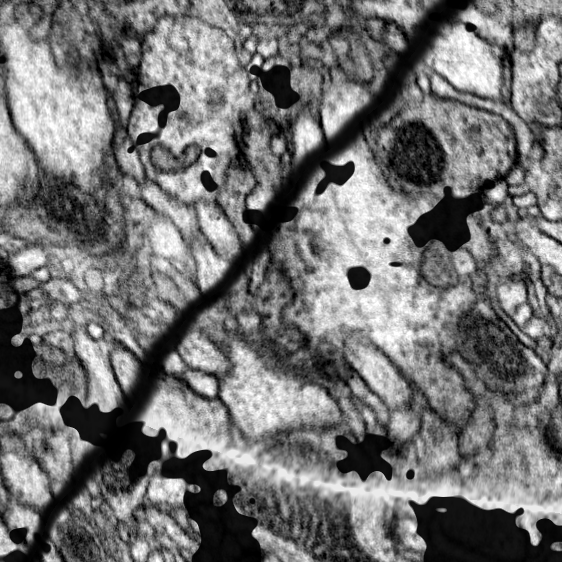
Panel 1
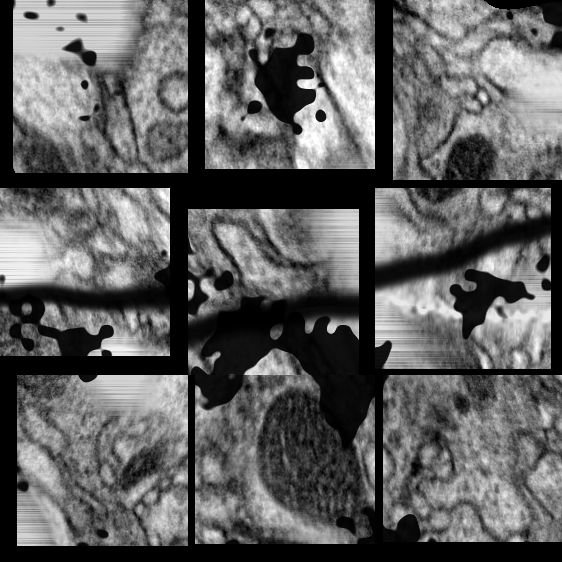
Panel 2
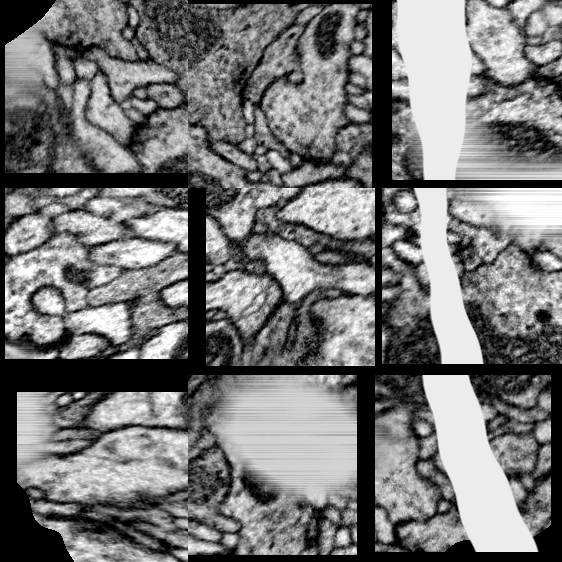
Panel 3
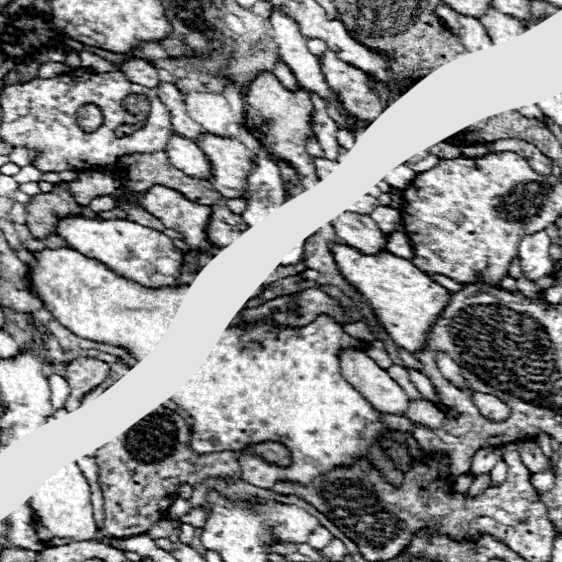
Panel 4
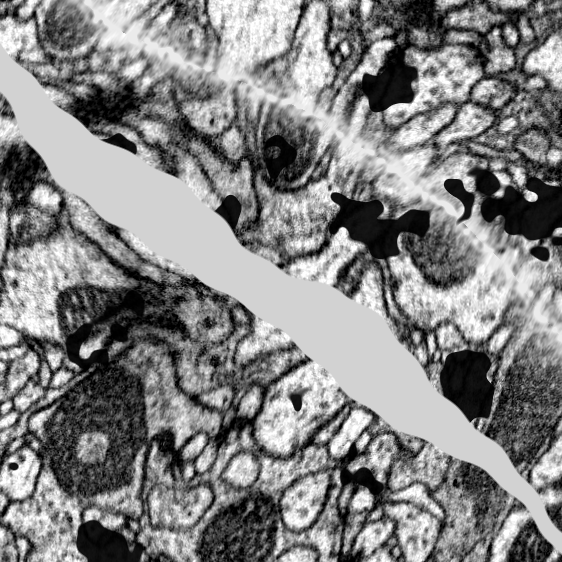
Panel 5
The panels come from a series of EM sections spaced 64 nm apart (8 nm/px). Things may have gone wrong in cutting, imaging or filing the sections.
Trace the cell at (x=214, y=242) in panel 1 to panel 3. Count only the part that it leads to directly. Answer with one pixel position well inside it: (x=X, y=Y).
(x=134, y=253)

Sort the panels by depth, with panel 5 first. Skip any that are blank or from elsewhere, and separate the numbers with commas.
5, 3, 2, 4, 1

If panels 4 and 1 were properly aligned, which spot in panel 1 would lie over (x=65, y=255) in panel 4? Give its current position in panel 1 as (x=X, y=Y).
(x=326, y=110)

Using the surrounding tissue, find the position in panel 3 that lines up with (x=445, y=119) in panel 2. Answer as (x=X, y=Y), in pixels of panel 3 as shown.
(x=217, y=492)

